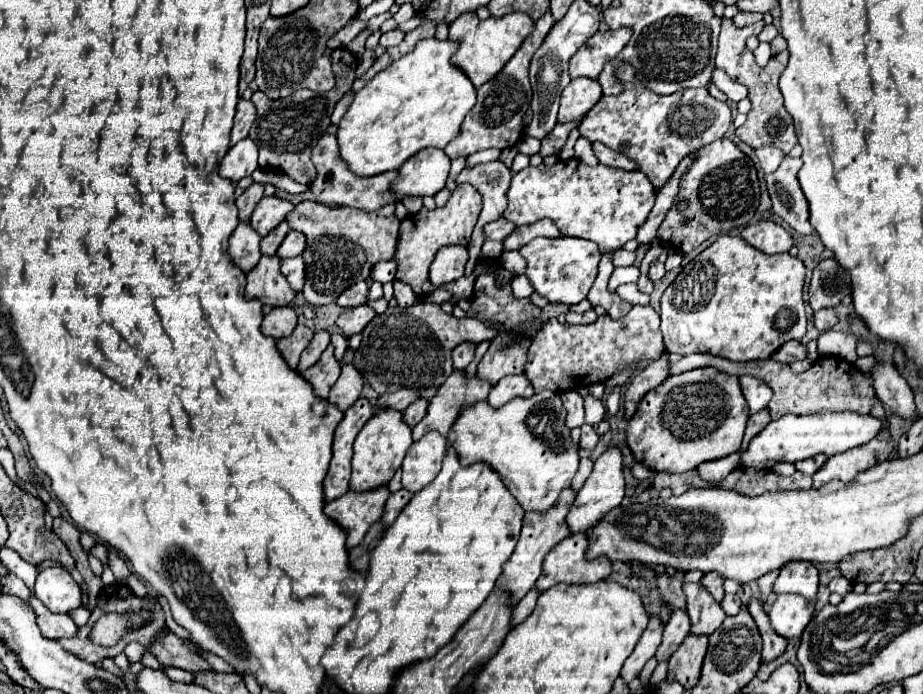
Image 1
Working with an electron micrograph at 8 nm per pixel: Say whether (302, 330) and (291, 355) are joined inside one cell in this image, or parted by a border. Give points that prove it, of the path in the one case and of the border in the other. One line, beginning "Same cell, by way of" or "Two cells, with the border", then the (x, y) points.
Same cell, by way of (298, 343)

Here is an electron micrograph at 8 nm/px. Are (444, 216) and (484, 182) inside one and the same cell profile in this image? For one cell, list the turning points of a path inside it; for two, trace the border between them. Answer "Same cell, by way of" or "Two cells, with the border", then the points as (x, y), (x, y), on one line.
Two cells, with the border (458, 184), (463, 182), (471, 183), (482, 197), (482, 210), (474, 227), (470, 244), (467, 246)

